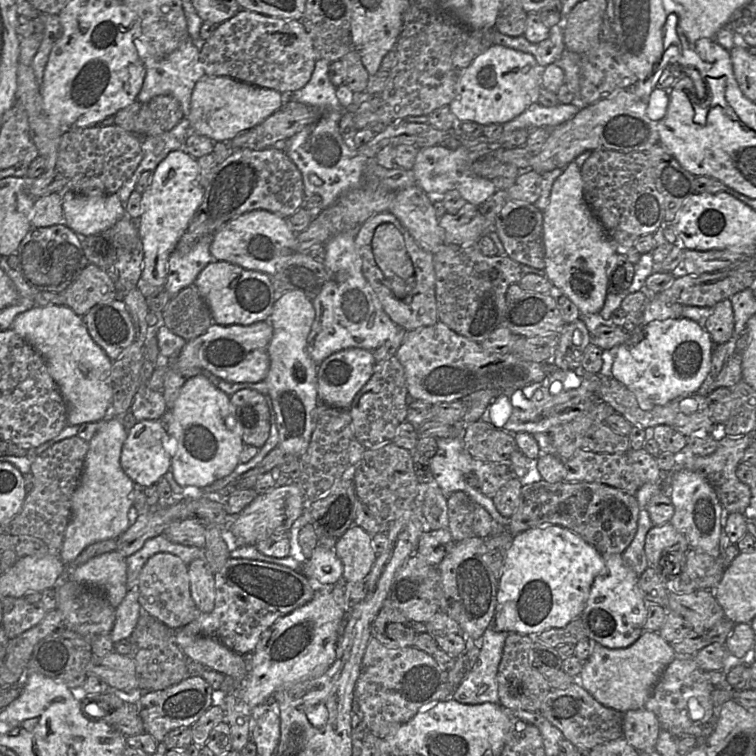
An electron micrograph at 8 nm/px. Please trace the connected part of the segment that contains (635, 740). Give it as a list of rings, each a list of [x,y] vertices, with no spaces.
[[[644,707],[624,713],[624,738],[638,752],[654,750],[661,730],[656,715]]]

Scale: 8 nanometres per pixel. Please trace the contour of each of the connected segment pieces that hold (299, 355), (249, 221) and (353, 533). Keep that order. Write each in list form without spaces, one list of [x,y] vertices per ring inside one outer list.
[[[298,291],[285,292],[275,301],[269,319],[273,336],[268,353],[270,366],[265,382],[272,399],[279,434],[278,447],[285,454],[300,457],[310,443],[313,432],[313,411],[321,402],[317,392],[318,365],[309,356],[307,338],[315,319],[313,303]]]
[[[253,210],[228,221],[214,233],[210,253],[216,260],[271,276],[297,252],[297,234],[289,227],[287,218],[266,210]]]
[[[353,525],[336,542],[334,550],[343,564],[341,583],[365,581],[376,553],[371,545],[372,535]]]

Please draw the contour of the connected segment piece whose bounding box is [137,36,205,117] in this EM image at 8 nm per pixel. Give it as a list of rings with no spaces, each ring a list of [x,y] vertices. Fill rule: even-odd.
[[[188,36],[179,47],[161,59],[146,59],[146,75],[137,99],[141,103],[149,102],[158,95],[172,95],[180,103],[184,117],[190,112],[192,92],[196,83],[205,75],[200,61],[200,43]]]

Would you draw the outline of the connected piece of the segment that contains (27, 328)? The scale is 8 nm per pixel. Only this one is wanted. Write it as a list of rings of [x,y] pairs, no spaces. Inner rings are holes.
[[[65,305],[35,306],[16,316],[12,328],[44,359],[48,372],[62,395],[67,408],[67,423],[80,425],[106,419],[112,400],[110,374],[113,361],[91,338],[83,317]]]

